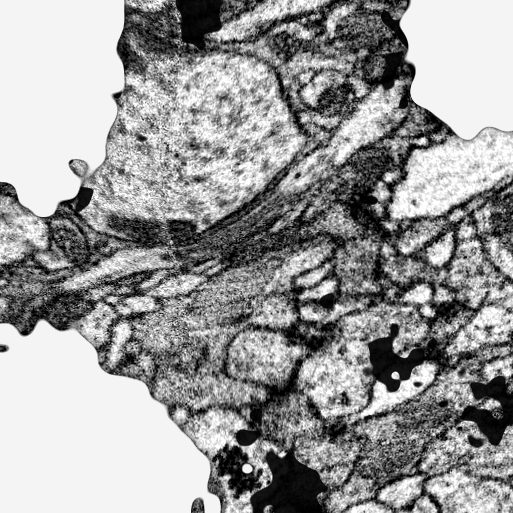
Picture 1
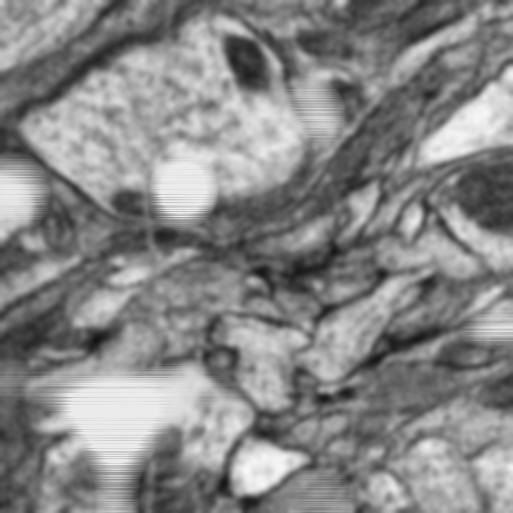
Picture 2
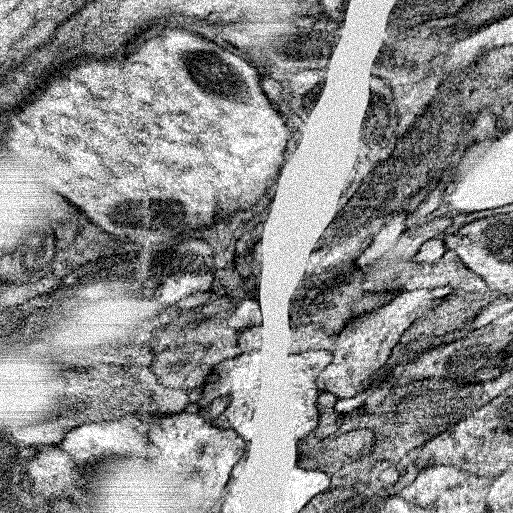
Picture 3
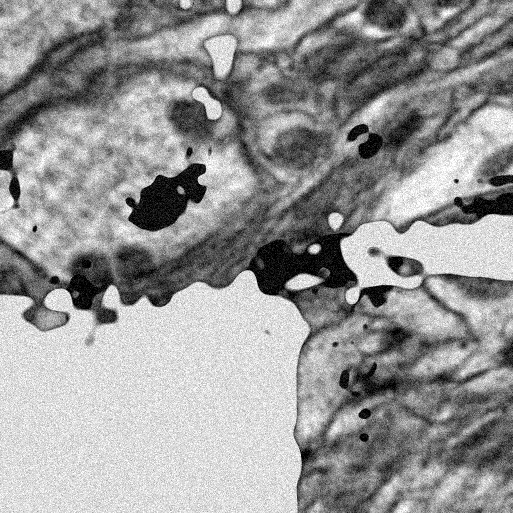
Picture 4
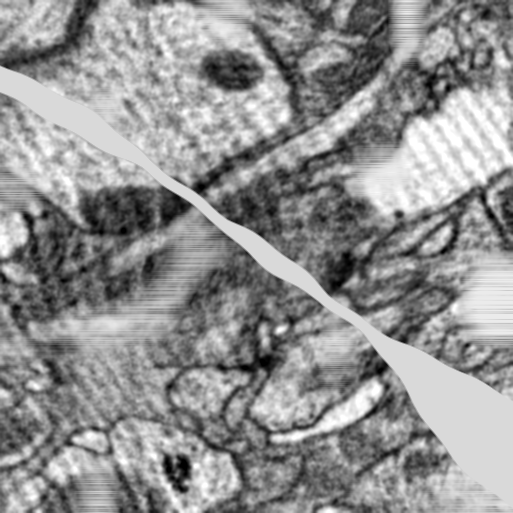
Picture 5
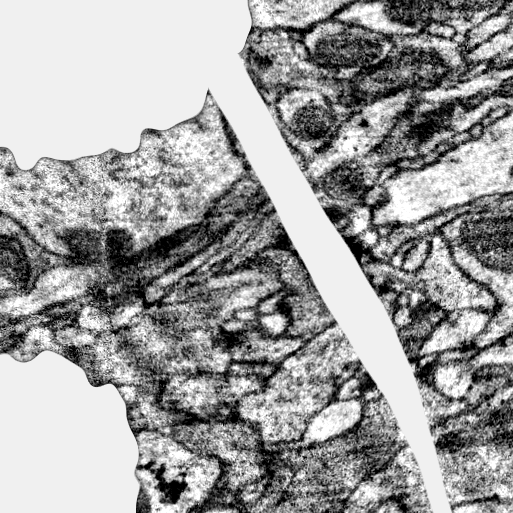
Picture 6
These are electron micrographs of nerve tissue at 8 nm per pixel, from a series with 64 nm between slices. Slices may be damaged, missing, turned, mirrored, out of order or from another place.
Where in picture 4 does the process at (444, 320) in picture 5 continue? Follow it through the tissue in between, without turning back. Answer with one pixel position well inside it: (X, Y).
(441, 361)

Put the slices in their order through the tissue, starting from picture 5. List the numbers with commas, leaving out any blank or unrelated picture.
5, 1, 6, 4, 2, 3

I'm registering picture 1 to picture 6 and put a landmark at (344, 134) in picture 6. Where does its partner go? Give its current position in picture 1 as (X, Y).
(372, 110)

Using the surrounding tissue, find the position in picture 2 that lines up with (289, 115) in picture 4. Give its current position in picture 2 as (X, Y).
(323, 66)

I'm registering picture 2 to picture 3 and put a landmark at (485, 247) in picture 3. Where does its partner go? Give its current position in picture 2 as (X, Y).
(464, 204)

